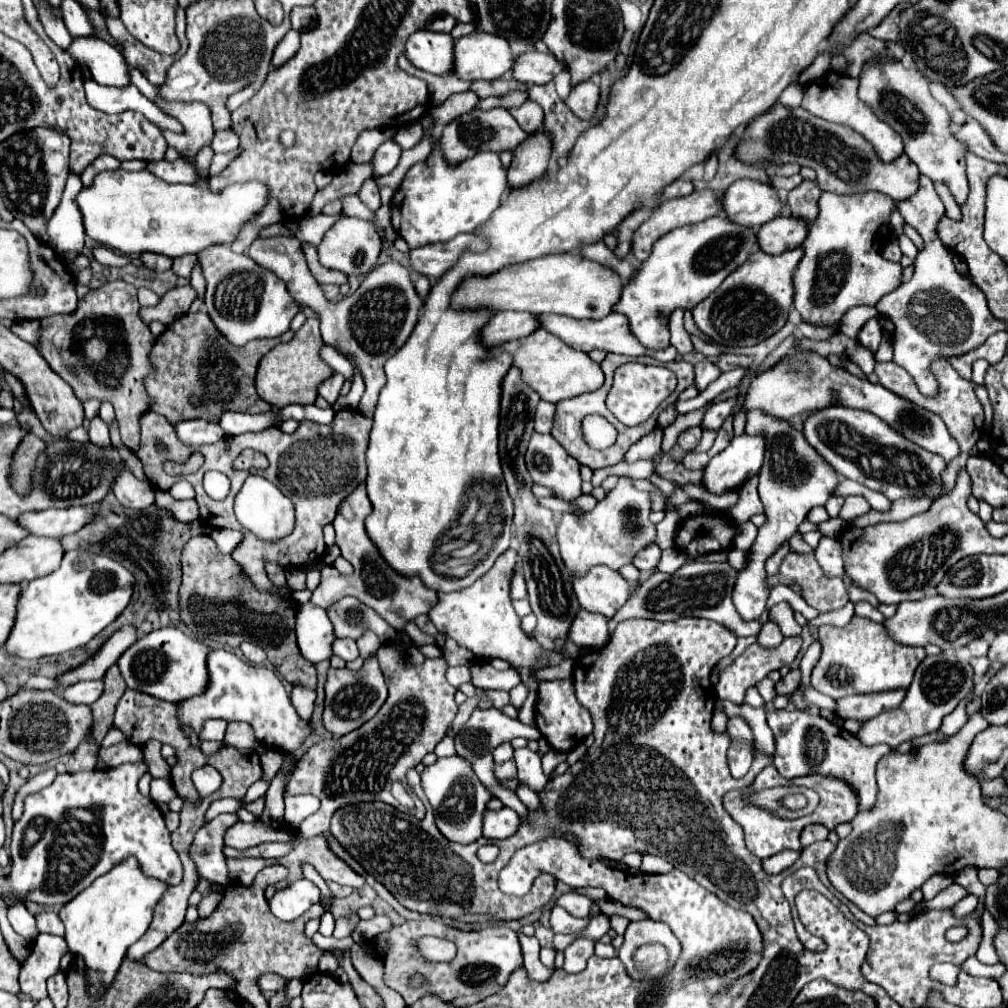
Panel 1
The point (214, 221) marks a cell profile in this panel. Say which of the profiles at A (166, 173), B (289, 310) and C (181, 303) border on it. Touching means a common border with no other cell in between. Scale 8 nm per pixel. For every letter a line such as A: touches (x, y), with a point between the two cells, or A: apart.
A: touches (165, 181)
B: touches (213, 243)
C: apart

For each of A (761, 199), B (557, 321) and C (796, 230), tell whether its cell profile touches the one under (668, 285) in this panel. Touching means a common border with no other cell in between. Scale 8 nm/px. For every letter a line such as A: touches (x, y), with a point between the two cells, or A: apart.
A: touches (736, 222)
B: touches (634, 336)
C: touches (756, 240)

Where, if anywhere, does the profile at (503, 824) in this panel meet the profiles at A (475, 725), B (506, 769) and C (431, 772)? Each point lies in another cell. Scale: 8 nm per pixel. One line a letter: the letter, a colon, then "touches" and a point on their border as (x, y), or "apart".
A: touches (514, 811)
B: apart
C: touches (482, 822)

